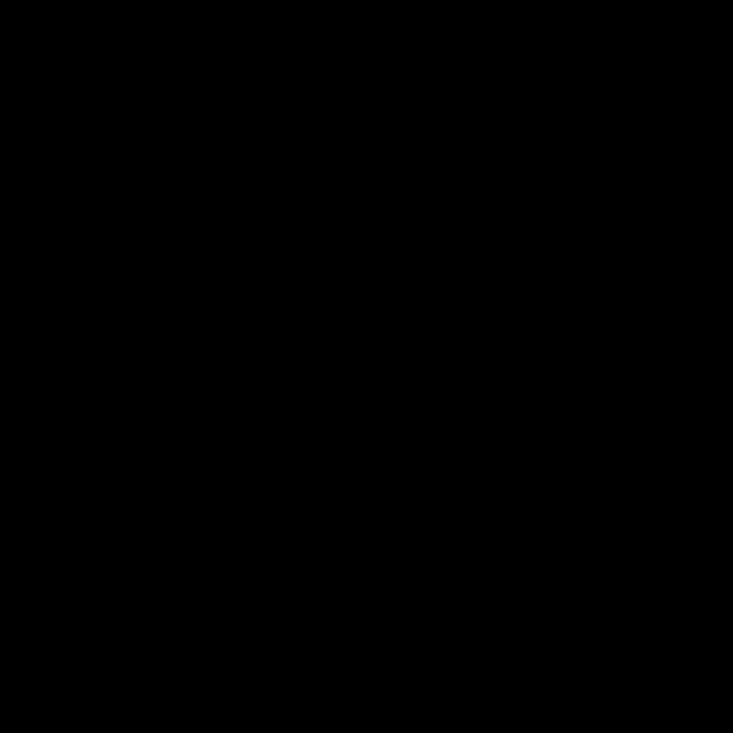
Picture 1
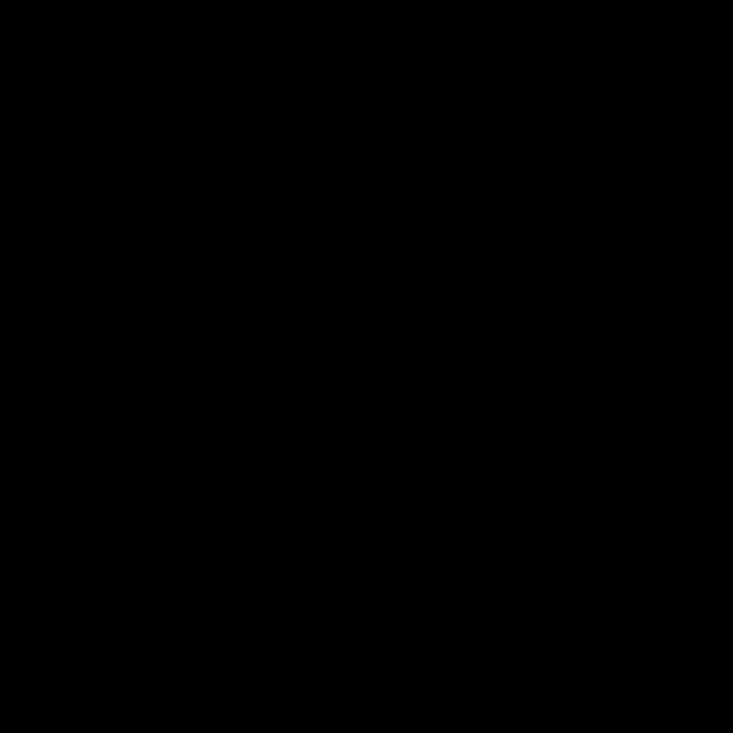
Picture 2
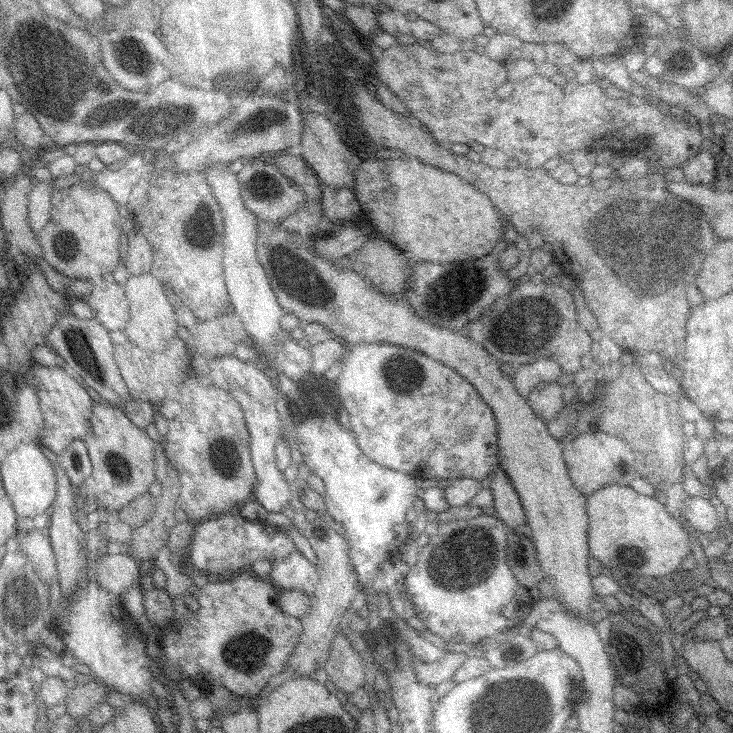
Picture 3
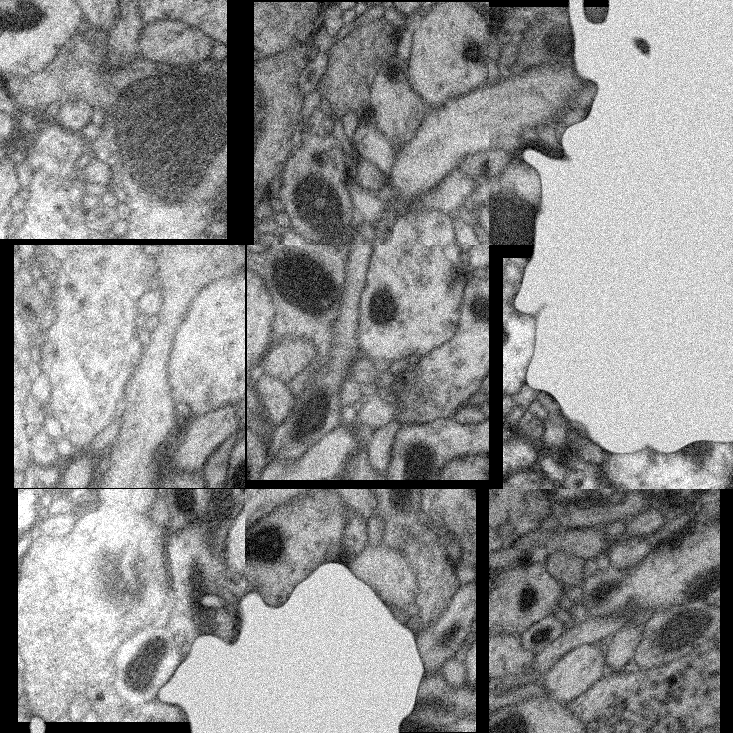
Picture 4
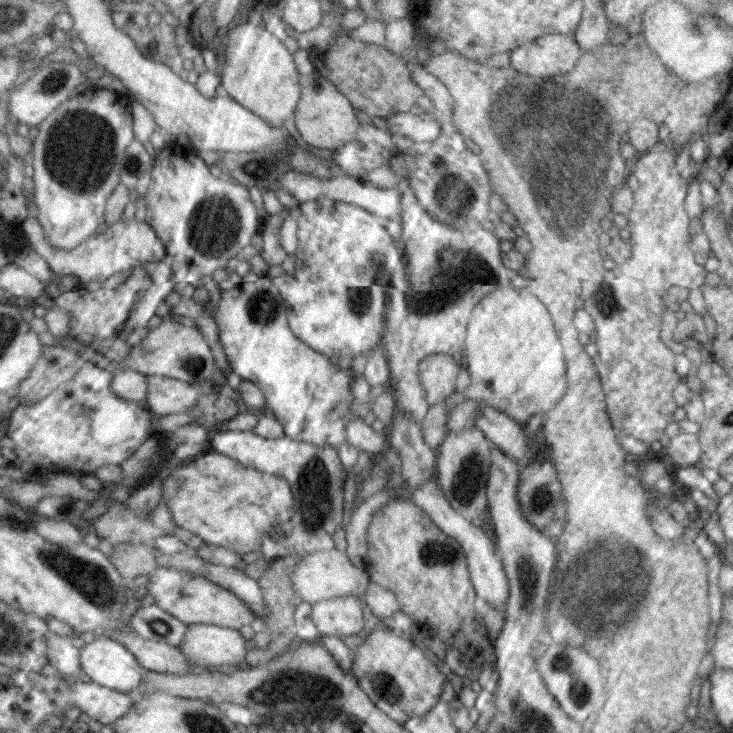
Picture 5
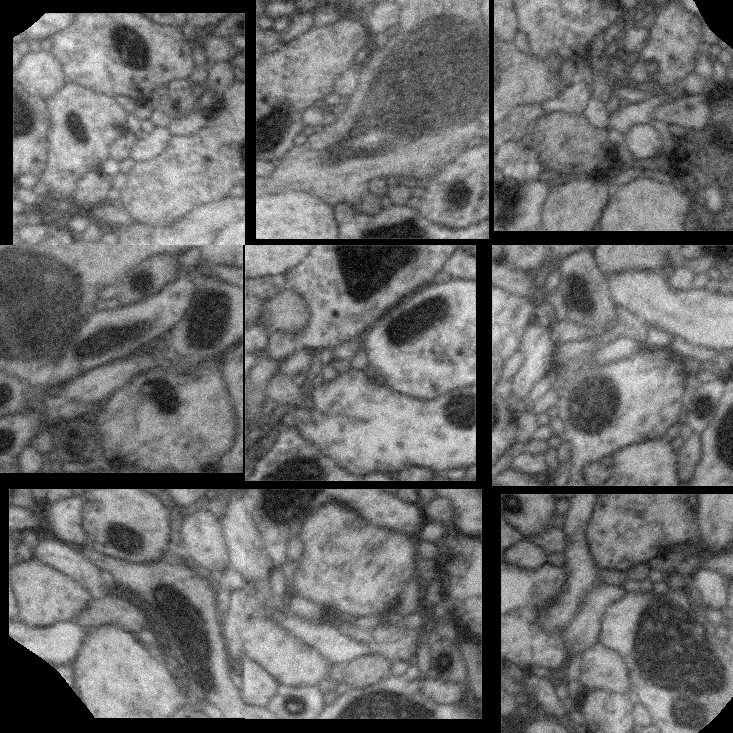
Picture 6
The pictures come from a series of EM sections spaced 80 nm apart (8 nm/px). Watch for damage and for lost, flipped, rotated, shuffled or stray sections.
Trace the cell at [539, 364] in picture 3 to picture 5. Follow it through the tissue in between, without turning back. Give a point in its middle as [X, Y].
[383, 204]

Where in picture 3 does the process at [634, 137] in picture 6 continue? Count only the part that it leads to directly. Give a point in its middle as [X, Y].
[703, 518]

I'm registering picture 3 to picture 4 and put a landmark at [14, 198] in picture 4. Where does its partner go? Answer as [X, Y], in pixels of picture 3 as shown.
[636, 92]

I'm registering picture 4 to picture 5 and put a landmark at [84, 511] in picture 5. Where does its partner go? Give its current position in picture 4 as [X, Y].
[615, 525]

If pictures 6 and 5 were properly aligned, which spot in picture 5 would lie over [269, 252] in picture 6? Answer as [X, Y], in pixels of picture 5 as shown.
[488, 355]

